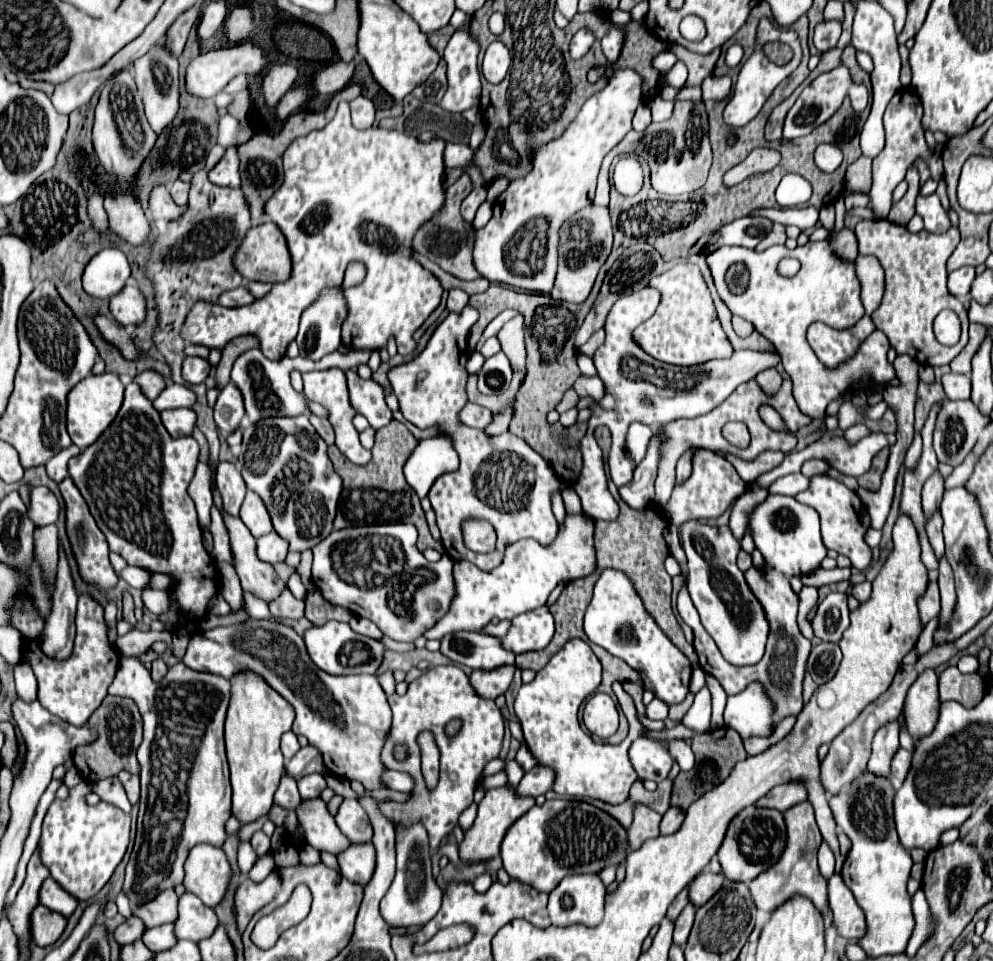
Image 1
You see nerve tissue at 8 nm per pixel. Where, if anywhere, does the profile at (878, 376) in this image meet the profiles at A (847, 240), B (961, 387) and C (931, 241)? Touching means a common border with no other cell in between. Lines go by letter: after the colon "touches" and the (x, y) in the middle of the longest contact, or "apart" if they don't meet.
A: touches (837, 254)
B: apart
C: touches (885, 335)

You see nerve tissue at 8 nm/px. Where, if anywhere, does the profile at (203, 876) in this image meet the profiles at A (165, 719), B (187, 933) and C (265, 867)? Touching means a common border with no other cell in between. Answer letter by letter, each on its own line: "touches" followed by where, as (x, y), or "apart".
A: touches (189, 852)
B: touches (200, 899)
C: apart

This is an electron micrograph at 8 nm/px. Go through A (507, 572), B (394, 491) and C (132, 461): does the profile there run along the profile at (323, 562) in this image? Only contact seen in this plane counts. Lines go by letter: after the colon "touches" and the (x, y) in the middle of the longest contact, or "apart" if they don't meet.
A: touches (451, 600)
B: touches (387, 523)
C: apart

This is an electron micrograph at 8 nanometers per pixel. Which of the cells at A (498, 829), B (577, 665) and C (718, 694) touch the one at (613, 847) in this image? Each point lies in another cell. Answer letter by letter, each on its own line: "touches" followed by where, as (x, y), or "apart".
A: touches (511, 825)
B: touches (570, 799)
C: apart

